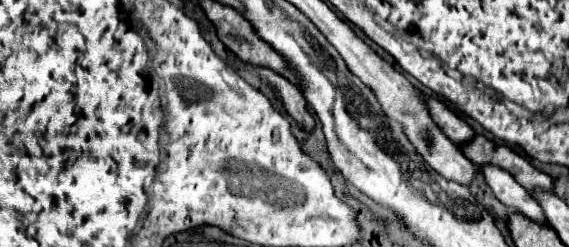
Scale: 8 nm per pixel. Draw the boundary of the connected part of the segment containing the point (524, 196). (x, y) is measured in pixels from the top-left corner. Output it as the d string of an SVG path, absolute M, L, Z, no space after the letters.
M480 165L480 169L498 201L502 201L512 211L526 213L526 217L530 217L538 223L546 223L544 213L540 213L540 205L536 205L536 201L532 201L532 195L508 171L504 171L496 165Z

